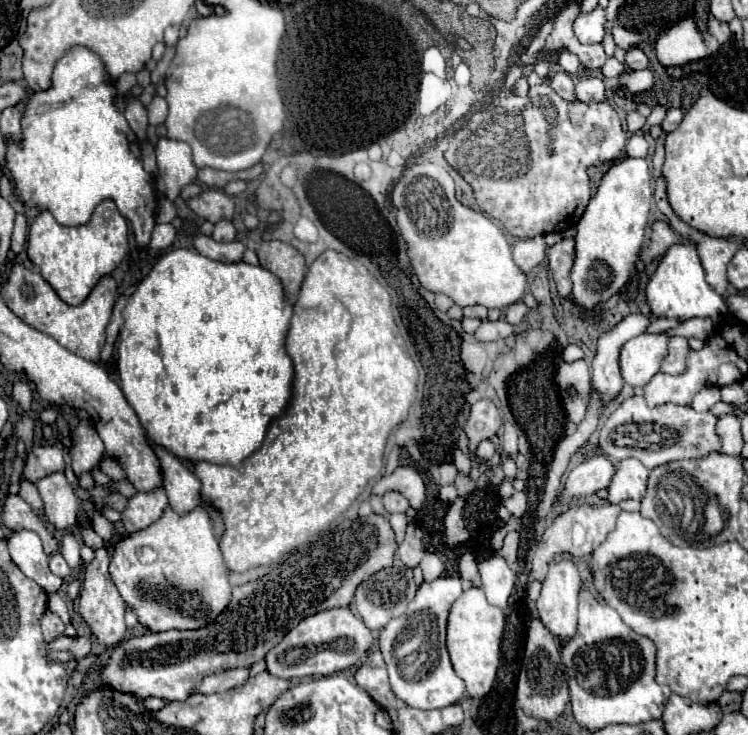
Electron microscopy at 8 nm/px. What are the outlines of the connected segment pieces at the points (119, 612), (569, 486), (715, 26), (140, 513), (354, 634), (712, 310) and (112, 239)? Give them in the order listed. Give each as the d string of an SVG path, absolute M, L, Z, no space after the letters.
M106 548L96 550L96 558L86 566L86 576L84 576L84 584L80 590L80 608L78 610L84 618L84 622L92 628L94 636L104 646L116 646L126 636L126 622L124 622L126 604L124 604L122 596L118 594L118 590L114 588L114 582L110 580L108 566L110 566L108 550Z
M594 454L568 474L562 498L564 500L584 498L602 488L608 488L614 472L616 472L616 464L608 456Z
M710 16L710 20L708 20L708 32L710 32L710 34L712 34L720 44L724 44L726 40L730 40L730 36L732 36L728 24L716 20L714 16Z
M162 488L148 492L148 494L138 492L136 496L132 496L128 500L126 510L122 512L122 524L124 524L126 532L134 534L138 530L148 528L164 514L166 506L168 506L168 498Z
M350 608L324 610L302 620L280 640L280 644L276 644L266 654L266 670L276 678L286 680L328 676L338 670L346 670L350 666L360 664L366 658L372 642L372 632Z
M672 244L666 250L646 286L646 298L652 314L660 318L710 318L714 322L722 322L722 318L728 316L722 296L706 282L706 272L700 264L698 250L688 244Z
M112 200L100 202L90 222L84 226L60 226L50 212L42 212L36 216L28 232L28 258L40 268L42 278L70 306L82 304L100 278L112 274L120 266L128 250L128 222Z

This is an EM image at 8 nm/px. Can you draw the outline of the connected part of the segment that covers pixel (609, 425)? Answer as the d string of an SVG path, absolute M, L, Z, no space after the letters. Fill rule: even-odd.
M632 396L604 420L600 428L600 450L614 462L636 458L648 470L674 460L702 458L714 450L720 450L720 438L714 432L716 420L718 418L710 412L696 412L688 406L664 404L658 408L648 408L642 396Z

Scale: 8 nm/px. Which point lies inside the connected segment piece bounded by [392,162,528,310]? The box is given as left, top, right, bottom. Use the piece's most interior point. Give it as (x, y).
(454, 250)

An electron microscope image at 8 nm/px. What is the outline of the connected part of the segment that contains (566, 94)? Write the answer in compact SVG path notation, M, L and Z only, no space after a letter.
M556 72L554 78L550 80L550 86L556 90L556 94L560 94L564 100L574 102L576 94L574 94L574 80L570 78L570 74L566 72Z

